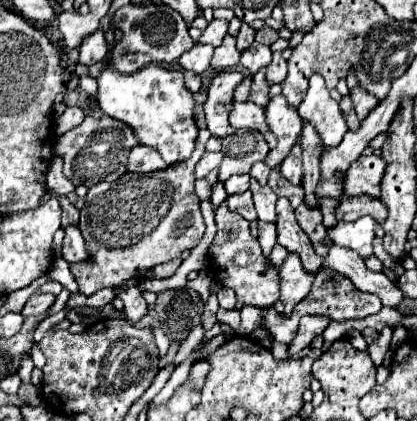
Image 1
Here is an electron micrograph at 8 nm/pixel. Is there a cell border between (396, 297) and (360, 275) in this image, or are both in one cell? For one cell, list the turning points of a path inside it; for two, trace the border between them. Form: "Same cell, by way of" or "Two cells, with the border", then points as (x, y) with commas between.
Same cell, by way of (393, 296)

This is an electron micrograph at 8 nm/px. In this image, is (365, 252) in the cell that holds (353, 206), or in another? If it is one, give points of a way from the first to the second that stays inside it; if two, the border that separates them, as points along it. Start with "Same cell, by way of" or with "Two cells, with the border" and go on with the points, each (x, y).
Two cells, with the border (337, 220), (352, 222), (356, 221), (356, 219), (359, 219), (360, 217), (365, 217), (366, 215), (369, 215), (370, 217), (373, 217), (379, 224)

